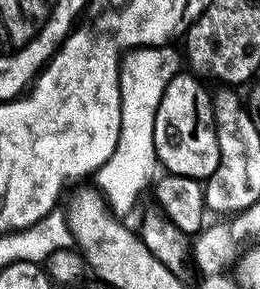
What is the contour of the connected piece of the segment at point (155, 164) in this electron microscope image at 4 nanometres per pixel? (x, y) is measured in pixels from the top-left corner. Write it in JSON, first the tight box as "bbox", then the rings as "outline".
{"bbox":[93,44,181,216],"outline":[[[171,44],[140,46],[137,50],[127,51],[121,59],[119,72],[121,128],[117,148],[113,148],[113,156],[109,156],[109,160],[105,160],[105,164],[101,164],[101,168],[93,175],[94,185],[107,199],[108,206],[117,216],[128,216],[127,214],[134,212],[143,189],[147,185],[147,189],[152,185],[156,177],[155,170],[160,169],[159,158],[155,154],[153,144],[153,124],[157,120],[161,96],[165,96],[165,88],[169,88],[169,80],[173,80],[173,76],[181,70],[181,54],[180,51],[178,54],[175,48]]]}

